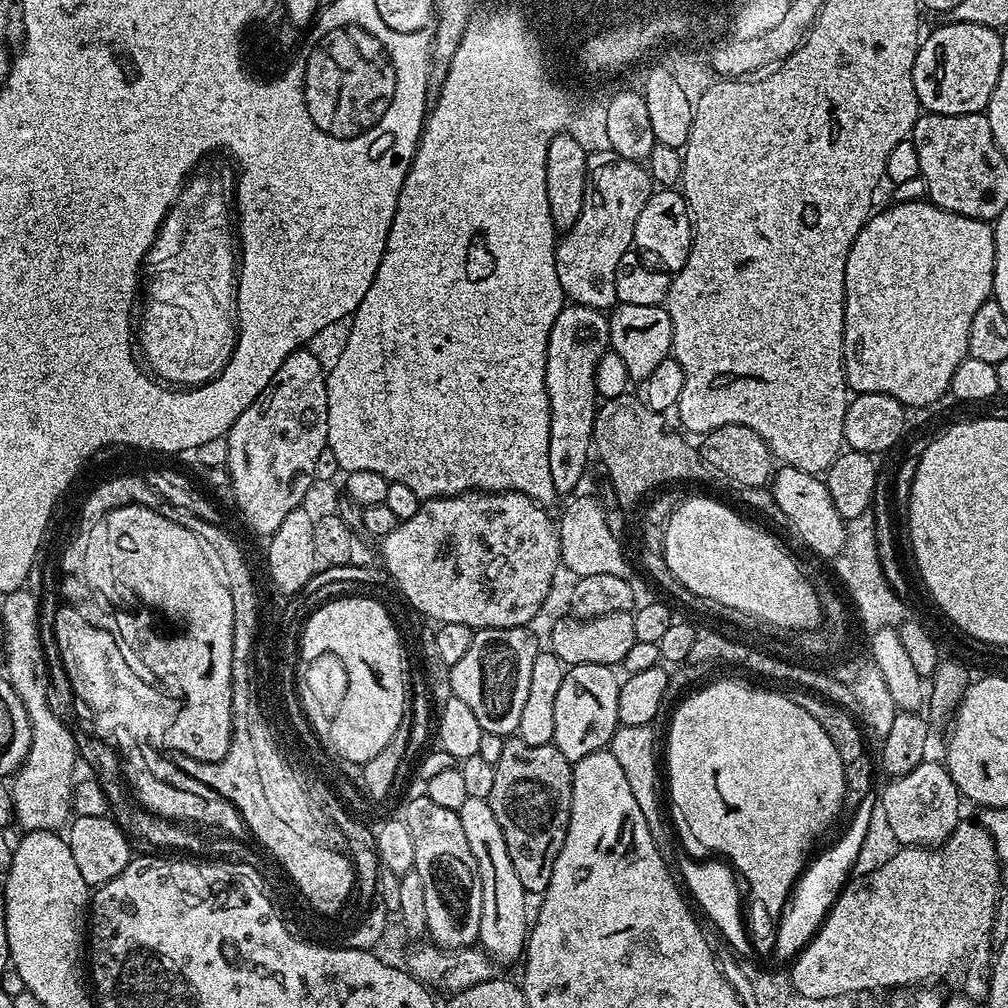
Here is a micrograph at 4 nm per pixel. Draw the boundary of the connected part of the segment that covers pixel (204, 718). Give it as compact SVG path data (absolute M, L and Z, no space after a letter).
M133 504L123 511L114 512L112 516L109 516L108 521L108 534L112 538L112 546L114 546L114 554L116 554L116 562L120 562L118 568L114 568L114 574L116 574L116 584L110 592L114 594L132 594L132 598L124 598L128 602L132 602L132 607L140 607L142 615L145 618L151 618L160 614L160 608L166 608L170 610L174 616L180 616L180 620L184 620L184 628L180 636L186 636L186 638L180 638L180 644L172 644L172 646L166 646L166 644L160 644L160 646L154 646L154 648L148 648L146 652L152 654L148 656L148 660L152 662L145 662L143 667L147 669L149 673L153 673L156 676L164 676L167 681L173 680L174 682L182 682L182 688L189 694L188 708L184 708L184 712L180 712L180 720L176 720L173 730L173 736L170 740L171 749L174 748L179 755L189 756L190 758L198 758L202 762L218 762L228 753L230 750L230 742L232 741L232 647L229 645L229 628L231 623L234 622L234 602L230 598L229 592L224 592L224 589L220 588L220 584L212 577L212 572L204 564L204 557L200 554L200 549L196 547L196 542L193 540L194 534L190 530L186 530L186 526L182 526L178 522L174 522L163 511L155 508L147 508L146 506L138 506Z

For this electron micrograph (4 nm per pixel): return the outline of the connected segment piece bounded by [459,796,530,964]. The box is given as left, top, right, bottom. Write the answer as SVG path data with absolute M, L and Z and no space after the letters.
M468 796L466 802L462 802L459 814L482 882L479 947L493 961L512 964L516 960L517 963L523 957L530 931L529 893L525 892L522 882L518 882L518 873L510 862L510 850L506 850L506 838L502 838L502 826L498 826L498 818L494 818L494 810L490 810L488 801Z

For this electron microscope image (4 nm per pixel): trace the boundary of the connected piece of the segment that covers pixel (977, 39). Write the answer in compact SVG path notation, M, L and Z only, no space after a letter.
M955 22L947 23L941 28L934 29L929 36L927 33L919 41L916 49L912 77L914 78L914 90L920 99L921 109L925 113L937 112L947 116L984 112L994 94L994 86L998 82L998 74L1002 70L1002 46L1005 41L995 28Z

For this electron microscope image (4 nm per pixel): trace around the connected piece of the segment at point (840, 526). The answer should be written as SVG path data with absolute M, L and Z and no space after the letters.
M787 466L775 469L770 481L772 500L778 502L778 510L786 514L788 528L800 535L800 540L812 552L834 558L840 551L845 537L846 522L834 510L830 502L827 483L819 475L794 470Z

